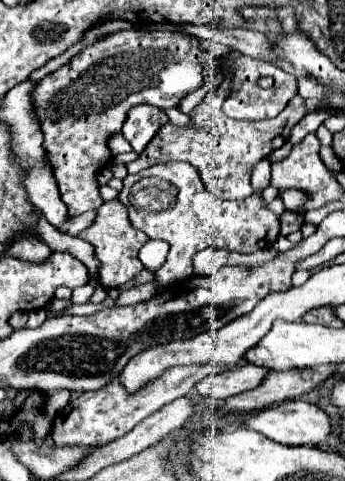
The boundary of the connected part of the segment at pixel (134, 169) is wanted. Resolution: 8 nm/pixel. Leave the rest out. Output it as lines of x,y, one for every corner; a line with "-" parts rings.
224,64
222,90
206,94
206,98
192,110
190,114
192,128
180,128
172,122
166,122
166,126
162,126
158,134
148,142
148,148
138,156
138,160
126,166
128,174
138,174
140,170
160,162
184,160
198,168
200,178
210,194
222,200
242,200
252,194
250,174
254,166
260,160
264,160
270,152
280,148
284,142
288,142
292,126
296,126
296,122
302,120
310,110
326,110
316,100
304,100
302,96
294,96
276,118
258,120
258,122
226,118
226,114
222,112
222,102
226,100
232,88
232,80
234,74

